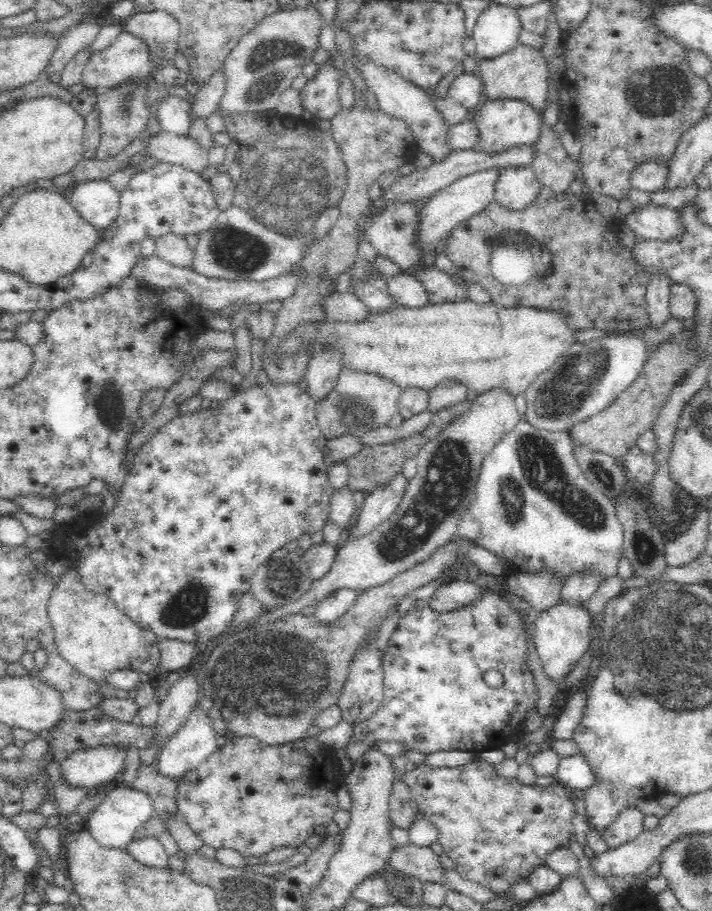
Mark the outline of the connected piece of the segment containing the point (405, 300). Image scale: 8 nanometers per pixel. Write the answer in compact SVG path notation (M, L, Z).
M408 272L386 278L385 289L395 304L406 308L420 308L427 305L424 287Z

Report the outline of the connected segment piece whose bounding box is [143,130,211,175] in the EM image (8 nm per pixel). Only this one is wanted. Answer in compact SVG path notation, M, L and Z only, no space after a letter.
M167 131L149 139L143 152L160 163L183 166L200 175L210 166L209 150L201 146L192 136L178 135Z

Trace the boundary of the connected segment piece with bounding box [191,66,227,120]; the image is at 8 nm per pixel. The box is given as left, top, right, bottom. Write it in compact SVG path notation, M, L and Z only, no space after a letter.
M222 66L212 74L206 84L194 95L191 120L195 117L206 120L208 116L216 112L219 101L226 90L226 80L226 73L224 73L224 66Z

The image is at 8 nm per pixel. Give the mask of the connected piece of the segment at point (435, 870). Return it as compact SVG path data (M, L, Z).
M410 842L395 845L388 857L390 871L403 873L421 882L446 884L444 869L438 861L438 855L431 847L423 847Z

